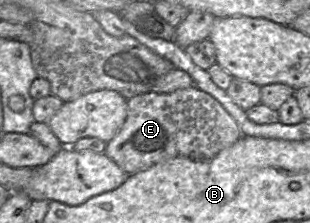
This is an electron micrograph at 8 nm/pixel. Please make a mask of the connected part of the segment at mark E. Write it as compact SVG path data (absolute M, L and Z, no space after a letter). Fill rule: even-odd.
M195 86L172 93L148 92L135 96L127 100L127 109L122 128L107 142L104 153L128 175L179 156L210 160L243 136L225 108Z

